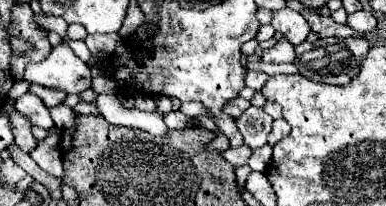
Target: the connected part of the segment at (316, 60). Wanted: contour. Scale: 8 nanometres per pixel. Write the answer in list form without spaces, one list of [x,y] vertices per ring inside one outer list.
[[[329,37],[329,39],[317,39],[313,43],[305,41],[295,47],[295,65],[299,73],[311,81],[329,83],[329,85],[347,85],[357,73],[361,61],[367,57],[369,41],[363,37]]]

